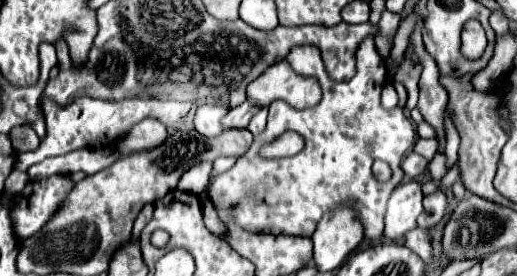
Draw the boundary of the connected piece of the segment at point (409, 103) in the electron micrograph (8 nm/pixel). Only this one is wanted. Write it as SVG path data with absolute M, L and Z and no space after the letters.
M404 58L394 80L400 80L404 82L406 90L408 90L408 100L406 100L406 110L412 110L414 106L417 106L419 97L419 79L420 79L420 66L414 64L412 60Z

